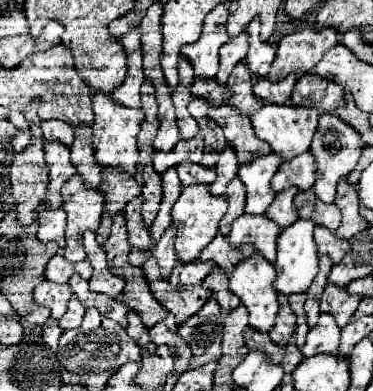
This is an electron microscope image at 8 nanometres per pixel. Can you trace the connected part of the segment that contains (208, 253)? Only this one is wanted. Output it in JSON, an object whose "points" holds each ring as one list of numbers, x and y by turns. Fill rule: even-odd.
{"points":[[216,235,200,253,200,261,214,261,220,265,226,273,234,269,234,265,240,259,246,259,254,253,254,245,242,245,242,247,232,247,224,235]]}

